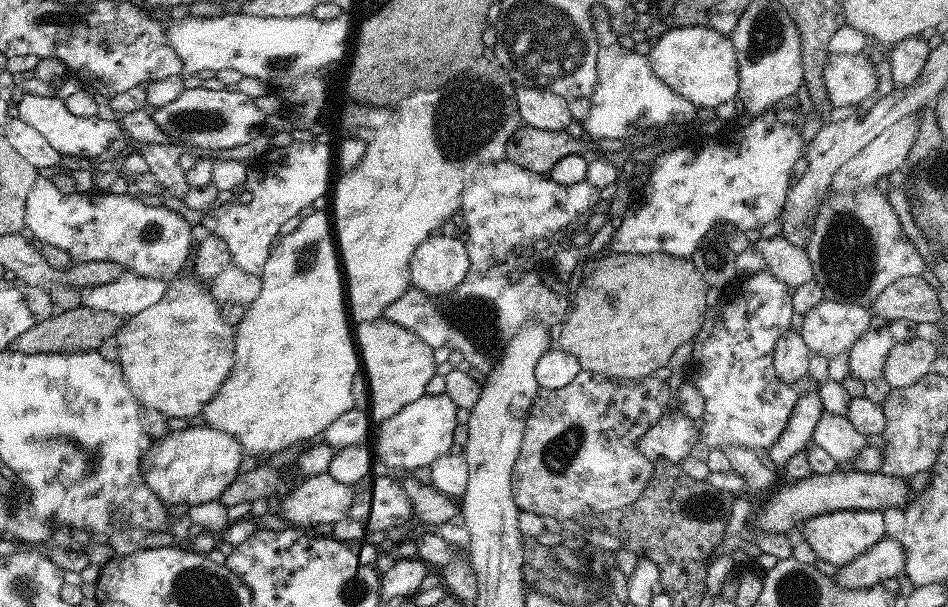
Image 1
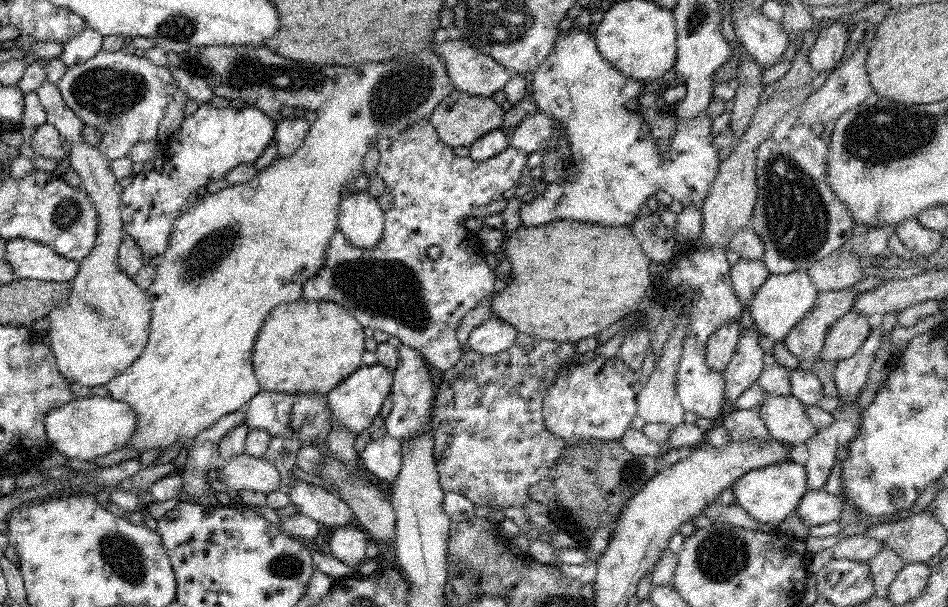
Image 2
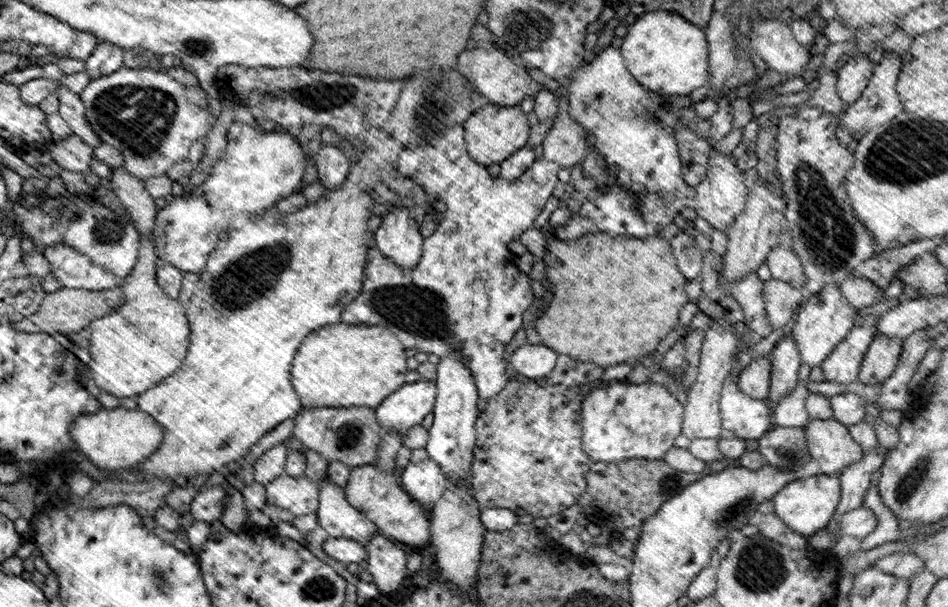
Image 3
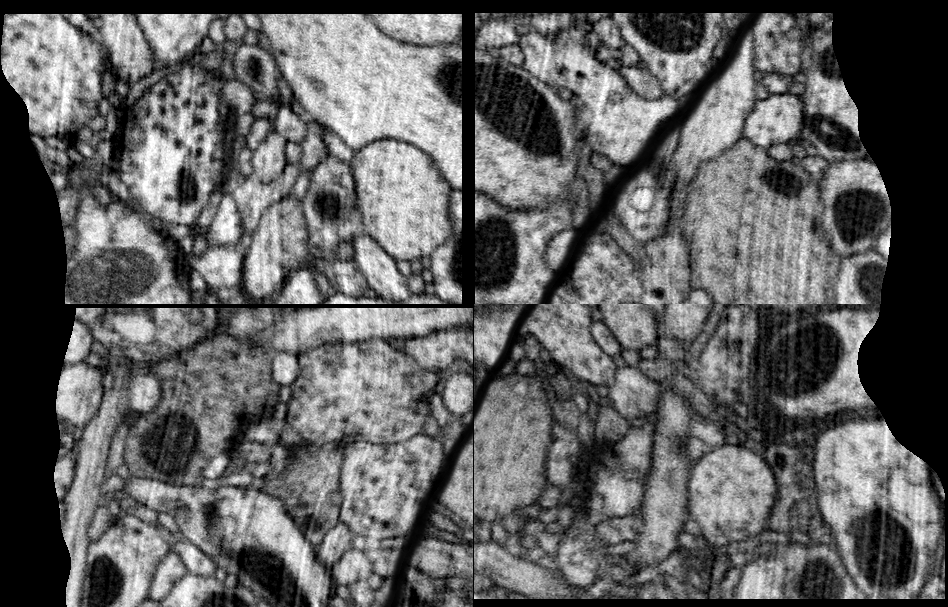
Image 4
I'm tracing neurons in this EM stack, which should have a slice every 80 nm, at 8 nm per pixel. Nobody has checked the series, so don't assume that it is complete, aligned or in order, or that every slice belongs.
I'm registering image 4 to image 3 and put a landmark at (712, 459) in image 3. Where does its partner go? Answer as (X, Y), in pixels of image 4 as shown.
(340, 565)

